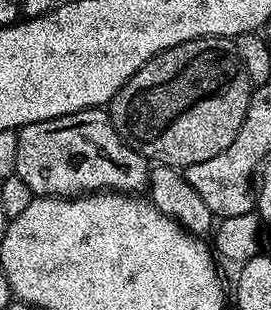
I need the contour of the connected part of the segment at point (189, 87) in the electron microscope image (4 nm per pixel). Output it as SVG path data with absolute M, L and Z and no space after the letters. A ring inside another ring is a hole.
M205 36L172 46L140 66L140 70L132 74L128 83L110 101L108 111L114 129L122 135L129 148L136 149L155 165L184 170L196 166L196 162L208 162L208 158L216 158L220 150L232 146L232 138L240 134L251 91L252 85L240 62L234 40L228 36Z

